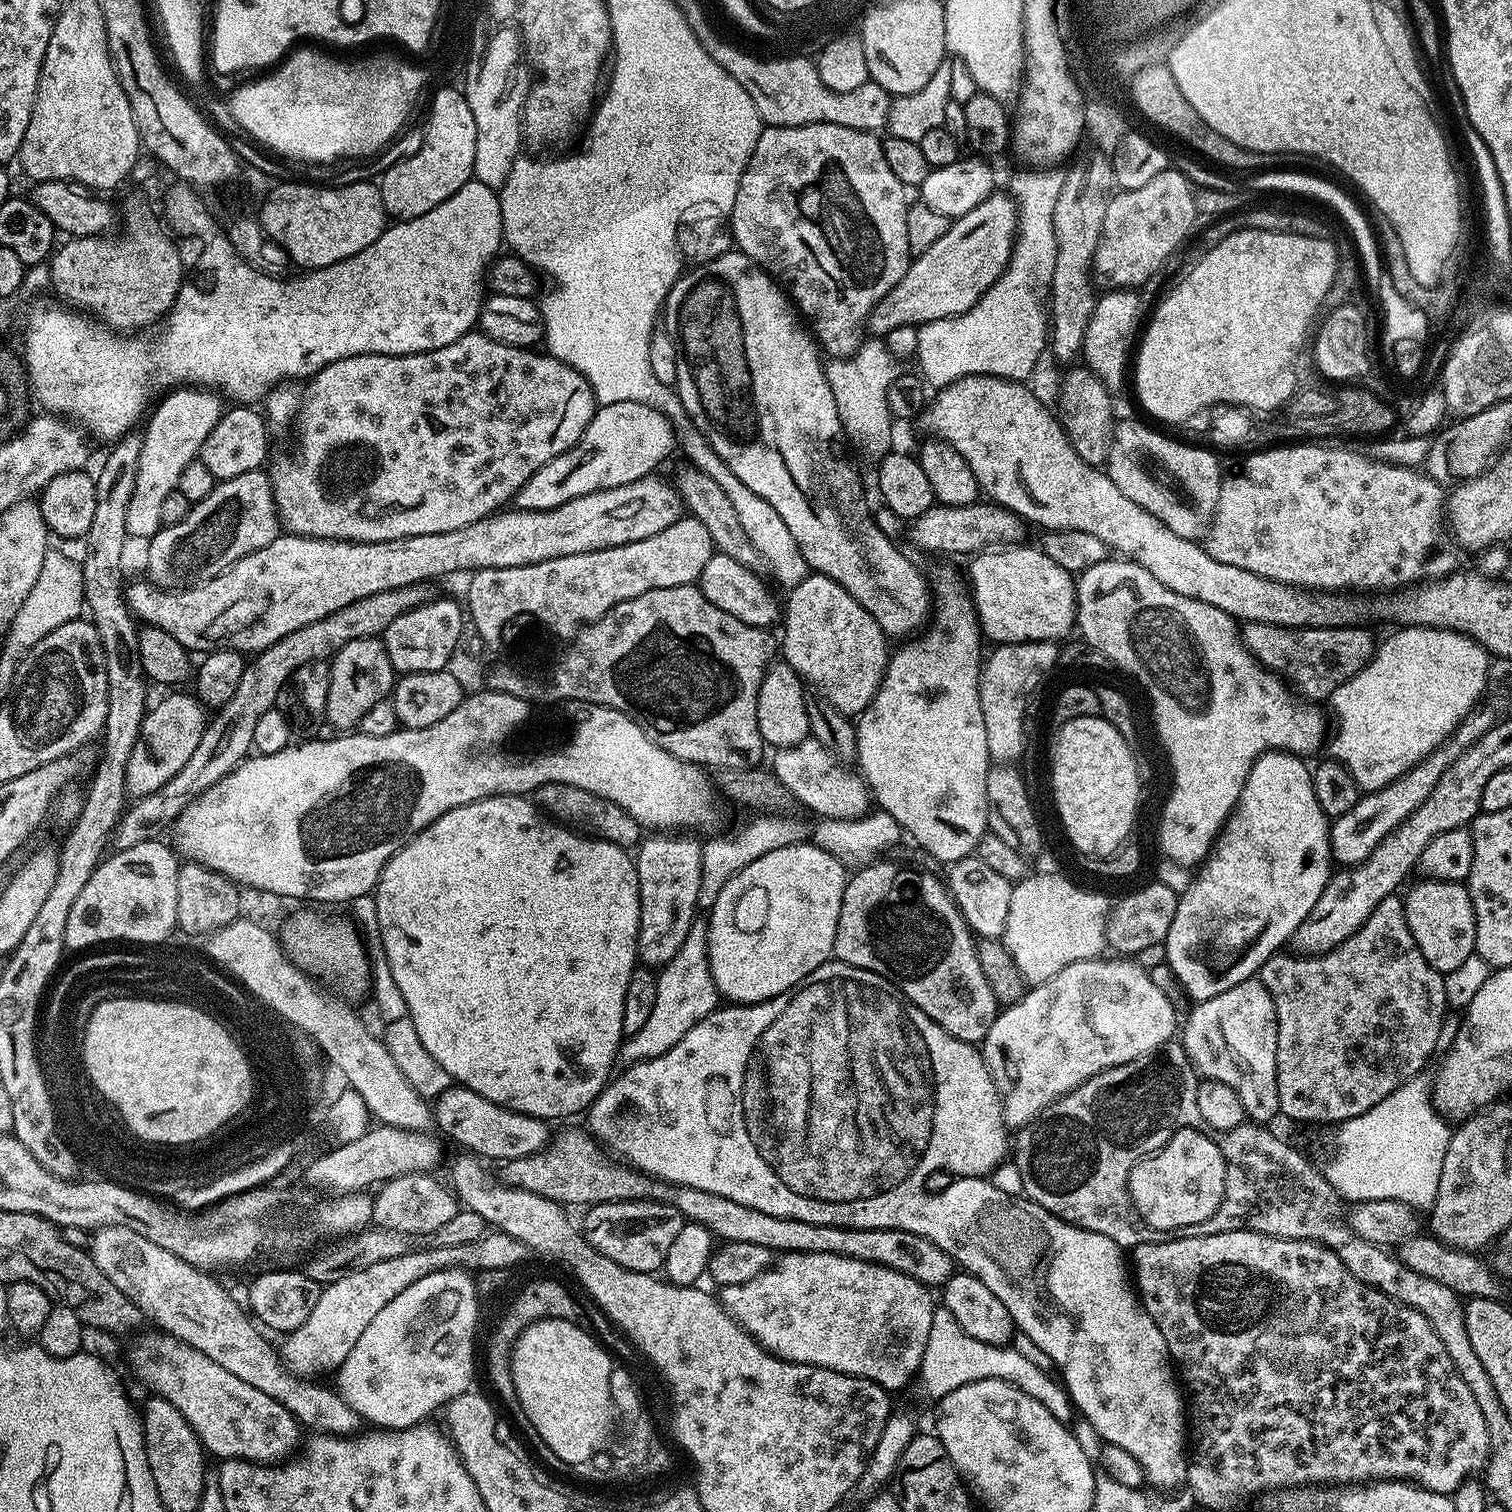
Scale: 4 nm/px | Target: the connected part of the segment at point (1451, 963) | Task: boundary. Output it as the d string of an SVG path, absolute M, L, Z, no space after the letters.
M1425 878L1420 880L1408 893L1403 893L1404 913L1410 926L1410 934L1414 934L1414 942L1418 942L1418 950L1422 950L1422 958L1434 966L1441 974L1458 970L1466 958L1476 951L1476 915L1472 899L1467 887L1454 880Z

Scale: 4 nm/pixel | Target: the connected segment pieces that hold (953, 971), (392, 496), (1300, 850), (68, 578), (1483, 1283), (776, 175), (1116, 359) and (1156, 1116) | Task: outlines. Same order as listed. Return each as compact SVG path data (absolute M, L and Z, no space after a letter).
M880 858L875 862L868 864L864 868L855 869L849 875L848 885L842 894L842 914L838 914L838 930L834 934L834 946L832 947L833 957L841 965L850 968L861 968L867 972L873 972L879 976L887 976L897 988L900 989L907 1000L914 1006L918 1006L918 1010L922 1010L922 1014L926 1014L926 1018L930 1018L938 1026L942 1026L942 1030L946 1030L954 1038L958 1038L962 1042L973 1046L979 1045L990 1030L990 1026L998 1015L998 1001L994 990L990 990L990 982L986 982L986 974L982 970L982 962L980 961L980 953L978 951L978 940L974 935L968 923L964 921L964 916L960 913L956 903L952 900L952 893L936 876L931 876L928 872L919 872L916 868L907 868L904 864L895 864L889 858Z
M473 330L460 336L458 342L450 342L450 346L442 346L438 350L409 356L366 354L327 364L316 373L316 384L313 385L313 397L308 409L308 436L304 436L303 440L303 457L293 468L288 468L284 476L280 476L280 498L276 506L283 527L298 536L317 536L323 540L386 542L418 534L446 534L450 530L462 530L503 509L507 505L504 503L507 500L509 503L540 467L579 442L598 409L592 387L582 376L560 360L553 359L543 351L536 351L492 341L480 331Z
M1269 750L1263 752L1257 758L1246 778L1246 782L1242 786L1236 807L1232 809L1227 820L1224 821L1224 826L1220 829L1220 835L1216 837L1216 843L1212 845L1208 859L1199 865L1191 886L1178 896L1174 922L1170 922L1170 930L1167 938L1164 939L1162 951L1168 955L1166 957L1168 969L1172 971L1172 975L1178 981L1179 987L1180 984L1184 987L1185 994L1192 999L1192 1002L1209 1000L1226 990L1230 990L1230 986L1238 986L1238 982L1253 979L1259 973L1261 966L1271 956L1277 955L1283 949L1280 947L1291 936L1295 937L1299 933L1302 922L1308 917L1310 910L1314 910L1322 890L1328 885L1330 879L1330 871L1328 872L1328 864L1330 865L1330 820L1318 806L1318 800L1312 789L1312 772L1300 760L1303 759L1297 753L1283 750Z
M50 550L42 562L42 574L38 574L38 582L34 582L34 590L22 602L18 614L10 621L12 630L8 636L8 648L14 655L21 657L23 652L33 648L50 630L58 630L58 626L66 626L66 622L81 619L82 605L85 603L83 570L79 563L56 550Z
M1421 1234L1399 1244L1398 1255L1406 1266L1410 1266L1418 1274L1422 1274L1426 1278L1434 1278L1434 1282L1438 1282L1442 1286L1450 1286L1450 1290L1454 1290L1463 1297L1477 1296L1499 1301L1505 1299L1505 1281L1488 1260L1487 1262L1479 1260L1476 1257L1479 1255L1475 1251L1445 1244L1443 1240L1437 1240L1432 1234Z
M807 124L806 126L790 126L789 128L774 128L768 126L760 133L758 146L754 146L752 157L746 166L746 170L742 174L742 182L738 186L738 194L734 198L734 206L732 207L732 239L735 247L739 249L739 251L746 253L747 256L755 262L755 264L760 265L760 267L763 268L769 276L775 278L781 285L783 285L792 303L796 305L801 317L803 317L803 319L810 325L811 331L814 333L819 347L823 349L829 357L837 360L847 360L859 351L862 341L865 339L864 323L869 323L876 304L879 303L880 300L886 298L886 296L890 294L890 290L894 290L894 286L898 286L898 282L902 282L902 278L906 274L906 270L910 263L910 253L908 251L908 243L906 242L906 214L910 207L908 192L909 189L900 181L898 174L894 174L894 170L890 170L890 166L886 162L886 154L884 153L884 145L881 137L875 132L863 132L862 130L854 130L850 126L838 126L837 124Z
M1116 286L1099 297L1094 306L1094 314L1090 318L1090 326L1086 330L1086 338L1084 339L1084 350L1082 360L1092 371L1097 372L1102 377L1103 382L1110 390L1116 390L1116 387L1124 380L1124 375L1129 375L1130 361L1134 356L1134 349L1138 344L1138 337L1142 332L1142 320L1140 324L1140 296L1139 291L1133 290L1128 286Z
M1173 1038L1167 1044L1163 1044L1156 1051L1134 1058L1122 1066L1107 1068L1105 1072L1100 1072L1096 1076L1091 1076L1086 1082L1082 1082L1074 1091L1067 1092L1065 1096L1055 1100L1052 1105L1033 1123L1025 1126L1015 1133L1016 1136L1016 1168L1020 1171L1020 1184L1024 1187L1023 1195L1032 1200L1038 1206L1042 1206L1050 1214L1057 1216L1059 1220L1066 1221L1067 1224L1076 1224L1080 1228L1085 1228L1098 1234L1106 1234L1106 1238L1114 1238L1114 1242L1119 1248L1125 1250L1135 1250L1139 1244L1153 1244L1162 1242L1166 1236L1163 1231L1152 1228L1136 1210L1132 1202L1131 1194L1128 1192L1128 1179L1134 1165L1145 1157L1160 1151L1169 1139L1183 1128L1195 1128L1201 1123L1198 1114L1198 1098L1196 1097L1196 1086L1198 1083L1198 1073L1188 1061L1188 1055L1183 1043L1179 1039Z

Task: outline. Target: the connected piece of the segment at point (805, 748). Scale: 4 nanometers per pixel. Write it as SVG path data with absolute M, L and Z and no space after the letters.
M807 738L788 748L779 749L775 755L770 768L779 787L784 787L798 803L805 804L810 811L818 812L819 817L834 820L854 820L865 815L866 785L863 779L855 771L847 772L840 765L843 763L824 749L822 742Z

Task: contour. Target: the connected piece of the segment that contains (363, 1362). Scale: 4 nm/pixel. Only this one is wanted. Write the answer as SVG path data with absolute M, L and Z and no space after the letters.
M415 1280L394 1302L386 1302L377 1316L370 1321L370 1326L362 1330L362 1338L354 1342L354 1350L346 1354L346 1358L334 1373L335 1391L350 1405L361 1421L378 1424L382 1430L399 1430L415 1428L436 1407L447 1405L458 1394L469 1391L473 1387L472 1379L476 1376L476 1346L478 1338L464 1336L464 1340L456 1340L452 1332L444 1332L444 1328L428 1328L424 1320L420 1320L420 1292L426 1287L424 1280Z

